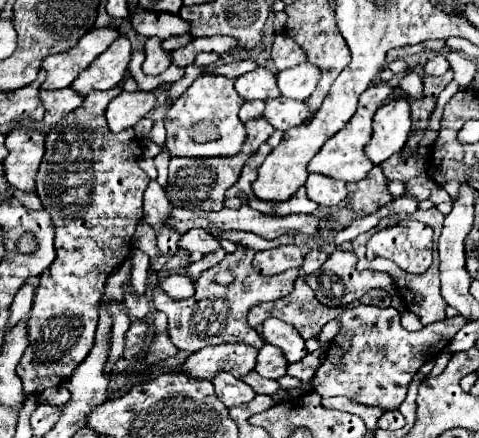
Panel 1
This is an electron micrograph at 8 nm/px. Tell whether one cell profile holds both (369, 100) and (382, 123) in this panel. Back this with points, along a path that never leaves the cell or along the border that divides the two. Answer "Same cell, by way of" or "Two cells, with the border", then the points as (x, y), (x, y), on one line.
Two cells, with the border (374, 167), (373, 163), (367, 158), (364, 149), (371, 139), (373, 118), (380, 107)

